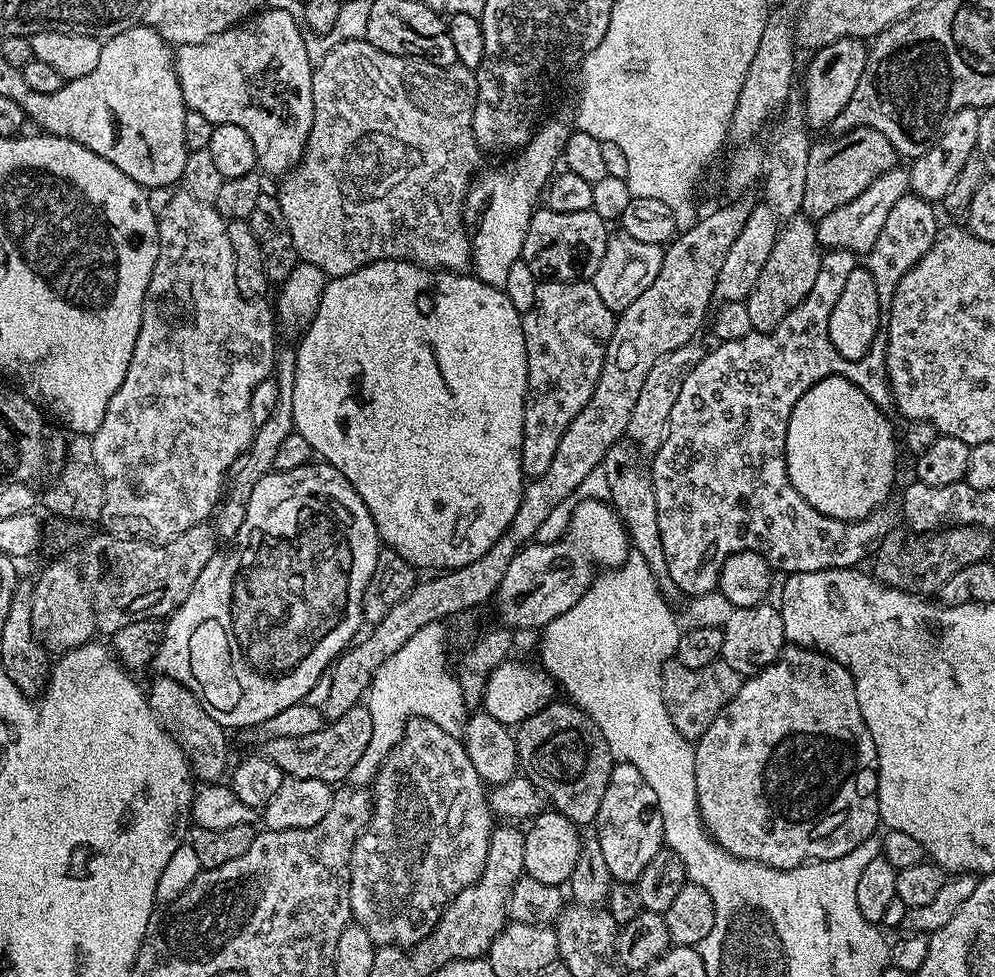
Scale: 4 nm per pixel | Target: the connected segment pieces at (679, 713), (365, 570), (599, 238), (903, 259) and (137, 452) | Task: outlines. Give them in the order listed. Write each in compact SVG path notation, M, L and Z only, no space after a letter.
M724 659L716 660L710 666L702 666L698 670L690 670L690 666L682 666L675 662L664 665L664 701L668 707L670 718L678 730L690 741L697 741L700 735L708 729L710 722L718 718L718 714L738 694L742 677L734 666Z
M313 462L306 466L298 466L298 470L275 470L258 478L258 486L254 486L250 494L250 506L246 506L246 522L238 530L228 549L217 550L214 558L206 562L206 570L198 574L198 582L194 582L194 590L186 594L186 602L182 602L167 617L164 625L164 637L154 661L157 673L177 680L188 687L204 704L204 709L226 730L232 728L252 728L262 726L274 714L282 714L286 706L294 706L307 701L308 696L316 688L316 683L325 679L335 659L357 639L356 631L362 628L362 594L366 594L366 582L370 582L370 574L374 574L374 566L378 562L378 554L382 547L380 535L376 532L374 518L370 518L370 510L358 498L354 486L342 478L342 474L334 466L323 462Z
M548 207L533 211L530 226L526 230L526 242L522 246L522 259L538 278L549 280L587 280L598 270L602 257L606 255L606 242L610 235L608 224L596 213L596 210L579 212L578 214L558 214Z
M915 194L903 196L898 198L898 202L894 202L894 210L890 210L890 218L886 218L882 234L878 234L875 246L866 256L866 267L874 278L881 301L891 301L898 282L902 282L904 275L936 241L938 223L936 224L936 212L932 208L935 208L933 201L924 200Z
M180 190L170 200L166 210L158 216L158 262L154 262L154 274L150 278L150 286L146 290L146 298L142 306L142 326L138 330L138 342L134 342L134 354L130 358L130 366L126 370L126 378L122 378L122 386L110 398L110 406L106 406L106 418L102 418L102 426L91 435L94 446L94 458L100 467L106 490L106 502L102 506L98 524L105 533L123 536L130 540L147 540L149 542L167 542L175 540L190 526L205 523L215 513L226 488L226 477L234 458L242 454L250 446L254 425L250 418L250 394L254 394L254 386L258 382L269 379L273 375L276 363L277 321L271 307L264 305L263 299L247 300L238 294L238 282L234 282L234 250L230 250L230 234L228 221L218 214L215 204L198 202L190 193Z

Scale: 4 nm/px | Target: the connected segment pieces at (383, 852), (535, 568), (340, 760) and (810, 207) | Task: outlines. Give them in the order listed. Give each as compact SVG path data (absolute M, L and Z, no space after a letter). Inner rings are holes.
M414 717L408 722L404 736L381 765L376 779L370 785L370 791L372 793L372 821L368 823L366 830L360 833L356 845L352 847L352 865L350 865L352 920L364 927L366 934L370 934L370 938L377 946L411 948L412 945L422 942L422 938L426 938L432 933L434 926L442 918L446 906L455 896L462 894L462 890L466 890L466 886L478 882L478 878L486 866L486 856L490 850L494 813L486 797L486 784L475 770L474 762L470 762L463 743L457 737L442 730L441 726L435 725L426 718Z
M582 500L573 510L572 520L563 536L547 542L529 543L521 548L514 562L510 562L510 570L506 570L506 578L502 578L498 593L500 616L505 620L501 621L513 629L543 630L558 618L558 614L566 614L566 610L586 594L598 575L598 569L618 567L624 563L629 551L628 531L611 503Z
M357 706L346 710L342 718L325 723L324 727L314 734L306 734L302 738L273 736L267 741L268 745L262 748L262 752L270 758L270 762L274 762L274 766L284 771L285 776L318 778L322 782L336 786L347 781L350 770L354 770L358 758L365 753L372 733L370 710L365 706Z
M855 128L853 132L837 135L836 140L819 140L810 150L810 162L806 166L806 194L802 194L802 212L807 219L815 222L830 214L838 206L846 206L874 178L886 174L886 170L897 167L898 153L896 147L873 128Z

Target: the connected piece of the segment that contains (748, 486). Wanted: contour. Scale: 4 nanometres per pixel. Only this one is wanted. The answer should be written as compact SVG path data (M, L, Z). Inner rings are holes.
M841 250L825 251L820 257L818 278L814 278L814 290L810 290L810 294L806 294L804 301L798 306L794 306L794 310L790 310L790 314L786 314L786 318L782 318L782 322L778 322L778 326L774 326L774 330L769 332L748 330L745 336L744 333L737 335L735 340L720 340L713 352L712 349L705 351L704 357L692 368L692 373L688 375L686 382L682 382L682 390L678 394L678 399L674 401L674 410L670 410L666 438L650 460L652 485L656 491L656 505L658 506L658 530L662 530L662 550L666 550L666 566L670 570L670 578L674 578L681 593L693 597L713 591L720 583L720 571L726 558L742 551L766 554L769 565L777 573L784 572L783 574L817 572L827 568L854 568L863 565L862 562L867 556L869 559L876 553L882 538L886 538L886 534L890 534L892 529L897 527L898 508L897 505L895 508L895 503L892 502L874 510L865 520L835 520L829 516L823 516L818 510L814 510L814 506L810 506L810 502L806 502L806 498L802 498L802 494L798 494L798 490L794 490L794 486L790 482L790 474L786 470L786 430L790 422L790 414L794 410L798 398L802 398L802 394L806 394L806 390L810 390L810 386L814 386L822 378L827 376L846 378L858 385L879 408L888 410L893 407L892 394L888 391L888 371L886 370L887 323L881 322L877 326L876 344L872 344L872 352L868 352L868 356L864 356L864 360L860 360L860 364L844 364L844 357L839 353L833 337L828 332L828 327L834 321L832 311L838 305L848 275L856 267L858 267L858 260L853 253Z

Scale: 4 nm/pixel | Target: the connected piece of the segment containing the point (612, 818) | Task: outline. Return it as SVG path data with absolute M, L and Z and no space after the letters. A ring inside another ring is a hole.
M627 762L612 765L610 782L606 794L602 794L602 806L594 821L594 838L602 846L606 857L606 867L610 870L613 881L634 882L650 866L650 858L665 847L664 823L658 806L658 798L652 787L638 774L638 770Z

